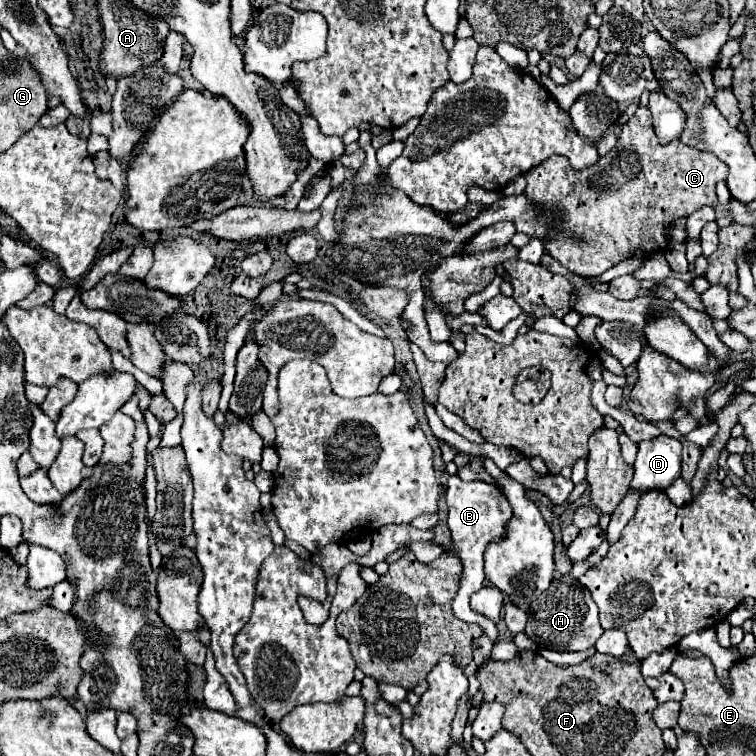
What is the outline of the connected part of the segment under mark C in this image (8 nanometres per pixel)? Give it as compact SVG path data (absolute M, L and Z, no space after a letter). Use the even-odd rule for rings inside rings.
M640 106L640 108L636 110L636 114L622 126L622 130L620 130L620 134L618 134L616 146L614 146L606 156L598 158L598 162L596 162L594 166L588 166L588 168L584 168L584 170L578 170L578 168L572 168L572 166L570 166L568 158L564 158L564 156L550 156L544 164L536 166L536 170L530 170L526 194L528 194L528 198L534 200L536 204L548 202L548 204L552 204L552 206L562 206L562 208L564 208L562 220L554 220L554 222L558 222L558 230L554 230L554 234L550 234L550 238L544 242L544 250L546 250L552 258L556 258L560 264L564 264L572 274L578 274L578 276L584 276L584 278L596 278L596 276L600 276L602 272L606 272L608 268L612 268L614 264L626 260L626 254L630 254L630 250L638 250L638 248L640 248L640 250L646 250L648 254L666 252L666 248L668 248L668 236L666 236L666 232L670 230L672 222L678 220L678 218L682 218L682 216L692 214L694 210L698 210L698 208L702 208L702 206L706 206L706 204L708 204L708 206L716 206L716 204L718 204L718 198L716 198L716 184L718 184L720 180L724 180L724 178L726 178L726 164L724 164L722 160L714 158L714 154L706 154L706 152L694 150L694 148L690 148L690 146L686 146L686 144L682 144L682 142L676 142L676 140L670 142L670 144L666 144L666 146L658 144L658 138L656 138L656 134L654 134L654 128L652 128L652 122L650 122L650 112L648 112L648 108Z

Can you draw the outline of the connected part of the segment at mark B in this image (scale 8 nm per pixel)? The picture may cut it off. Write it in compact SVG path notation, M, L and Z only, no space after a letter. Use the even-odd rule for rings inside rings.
M450 476L446 486L446 504L448 504L448 528L452 536L452 546L456 550L456 556L460 556L460 564L462 564L460 590L456 600L452 602L452 610L458 620L464 620L468 624L478 624L492 642L498 642L496 624L490 618L476 614L470 608L470 594L474 594L474 590L480 590L484 586L482 584L484 582L484 550L490 538L502 536L504 526L510 520L508 500L502 494L502 490L494 484L462 482L458 476Z

